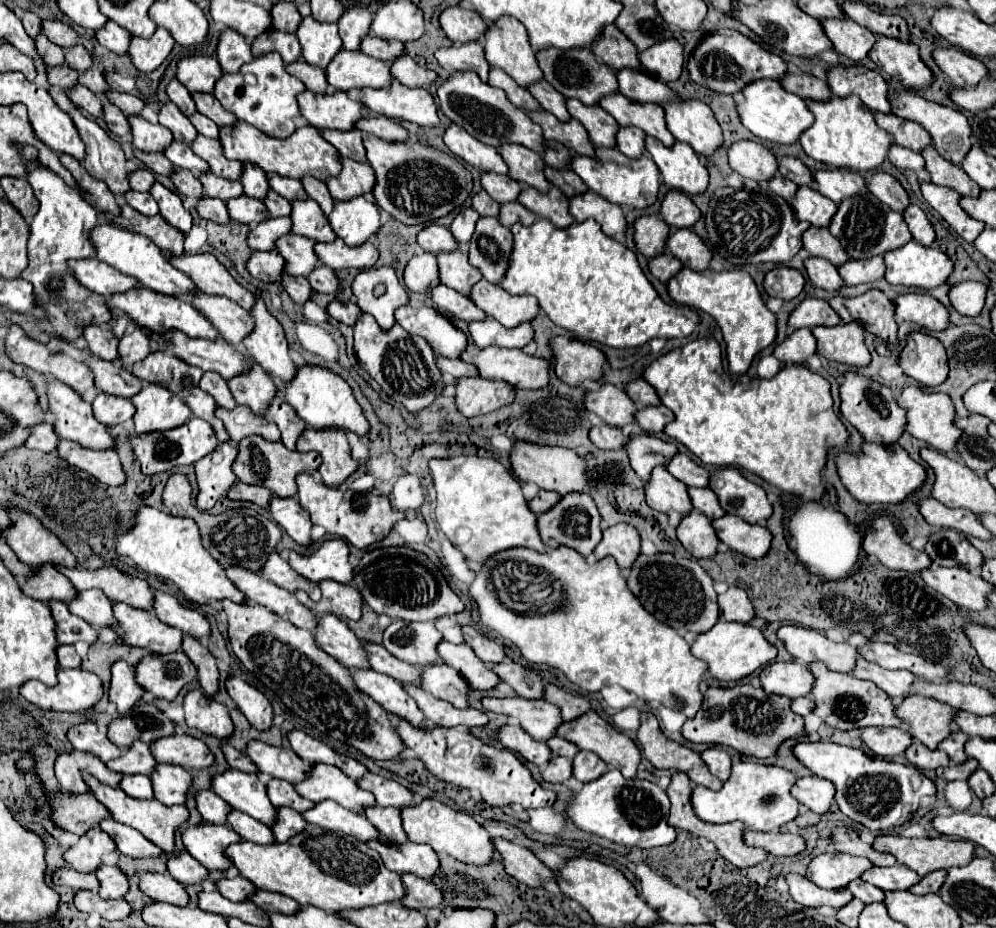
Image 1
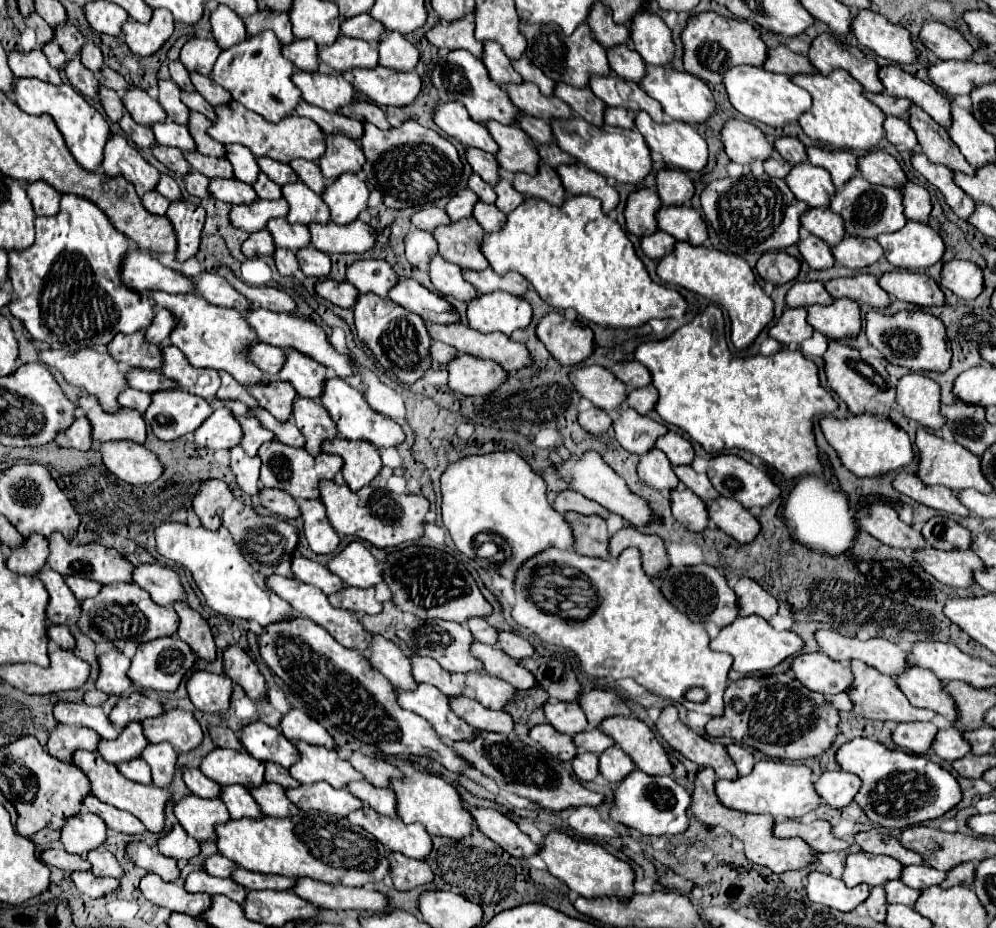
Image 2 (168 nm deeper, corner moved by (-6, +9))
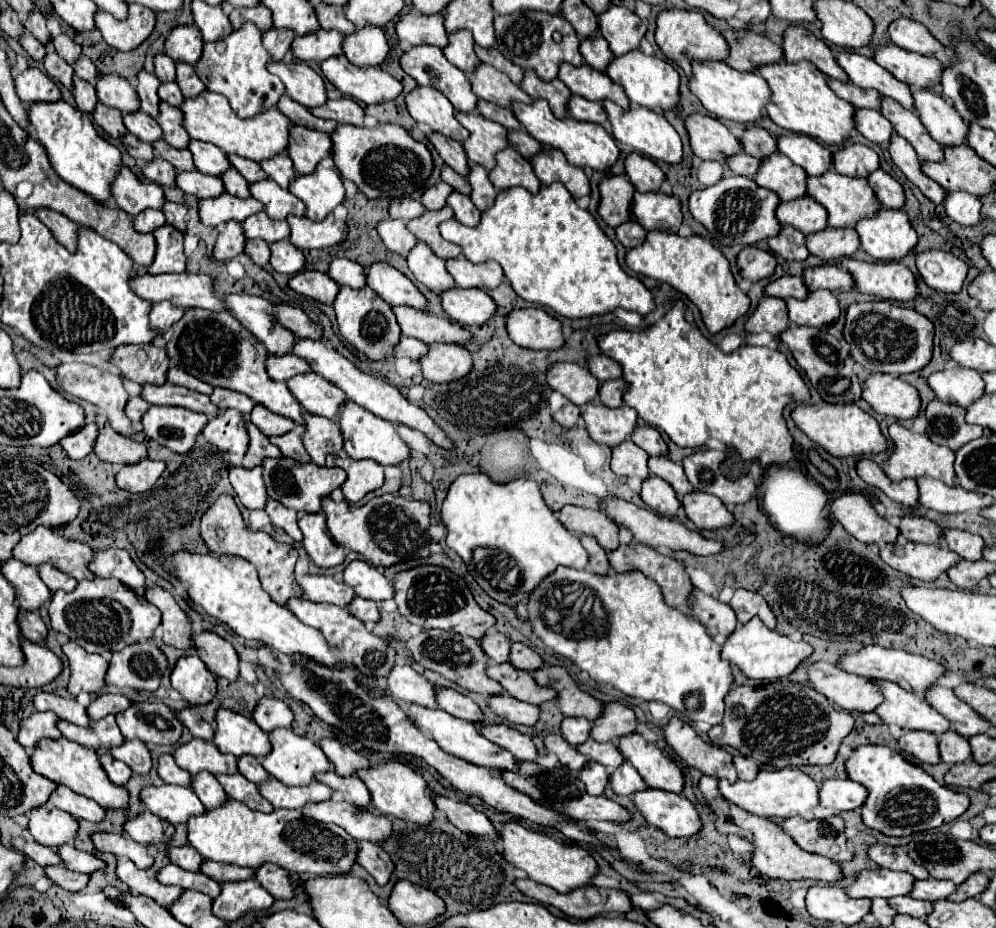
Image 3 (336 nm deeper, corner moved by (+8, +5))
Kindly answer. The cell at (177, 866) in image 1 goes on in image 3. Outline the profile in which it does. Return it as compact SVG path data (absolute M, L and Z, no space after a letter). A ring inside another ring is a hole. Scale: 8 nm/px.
M143 810L135 818L127 818L123 824L123 830L127 836L131 836L139 844L159 844L159 842L169 842L173 836L173 826L149 810Z

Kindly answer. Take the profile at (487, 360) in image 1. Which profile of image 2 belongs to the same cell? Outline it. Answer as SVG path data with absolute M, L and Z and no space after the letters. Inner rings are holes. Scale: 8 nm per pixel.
M451 324L451 326L429 326L429 334L433 340L441 340L463 354L471 354L475 358L493 360L503 366L507 372L529 368L533 364L531 352L525 344L509 340L503 332L477 332L465 324Z

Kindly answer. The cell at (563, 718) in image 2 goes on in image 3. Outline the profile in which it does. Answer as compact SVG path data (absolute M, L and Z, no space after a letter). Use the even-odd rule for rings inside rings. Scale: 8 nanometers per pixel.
M565 718L561 724L561 734L571 746L579 746L585 740L589 740L589 732L593 728L593 722L587 718Z

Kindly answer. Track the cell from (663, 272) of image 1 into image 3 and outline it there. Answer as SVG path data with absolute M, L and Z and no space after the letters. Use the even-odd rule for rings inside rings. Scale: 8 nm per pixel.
M629 220L625 224L619 224L615 228L615 234L617 234L617 240L625 246L625 248L633 248L637 244L643 242L645 238L645 230L635 222L635 220Z

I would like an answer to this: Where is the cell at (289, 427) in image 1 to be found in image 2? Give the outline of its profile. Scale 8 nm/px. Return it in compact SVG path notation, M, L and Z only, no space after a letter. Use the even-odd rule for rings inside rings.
M297 396L293 402L291 420L297 422L299 432L305 436L305 450L309 454L319 454L321 442L337 436L335 424L331 424L329 414L323 410L323 406L319 406L317 400Z

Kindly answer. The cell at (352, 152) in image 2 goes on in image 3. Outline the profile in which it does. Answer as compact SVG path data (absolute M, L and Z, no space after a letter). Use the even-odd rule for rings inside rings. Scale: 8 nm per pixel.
M291 124L287 156L293 160L299 174L309 174L321 160L331 156L331 138L325 132Z

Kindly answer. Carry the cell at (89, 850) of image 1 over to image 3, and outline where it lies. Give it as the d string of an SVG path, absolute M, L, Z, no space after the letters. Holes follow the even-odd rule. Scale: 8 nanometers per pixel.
M41 804L33 808L29 814L27 830L29 834L43 846L57 848L65 842L69 842L77 834L77 820L63 810L57 810L55 806Z

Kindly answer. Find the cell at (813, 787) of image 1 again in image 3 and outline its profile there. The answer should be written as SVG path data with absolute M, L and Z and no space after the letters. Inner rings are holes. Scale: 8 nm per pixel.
M825 780L819 790L821 806L831 808L835 812L859 810L865 804L867 788L853 780Z

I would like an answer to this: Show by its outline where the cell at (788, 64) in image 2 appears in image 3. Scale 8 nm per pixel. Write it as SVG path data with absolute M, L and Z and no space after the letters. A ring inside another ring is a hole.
M729 28L721 34L729 44L729 56L725 58L725 64L729 64L735 70L755 72L763 64L775 64L783 60L781 46L749 28Z

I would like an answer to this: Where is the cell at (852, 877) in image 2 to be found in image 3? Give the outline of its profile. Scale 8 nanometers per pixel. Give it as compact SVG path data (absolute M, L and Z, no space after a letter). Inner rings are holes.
M865 870L855 876L853 886L847 890L853 898L895 898L907 896L913 890L915 878L905 872L893 870Z

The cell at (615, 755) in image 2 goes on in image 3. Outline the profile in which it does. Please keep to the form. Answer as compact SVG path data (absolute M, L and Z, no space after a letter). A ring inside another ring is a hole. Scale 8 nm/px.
M625 762L625 766L619 766L617 770L611 772L609 784L615 790L615 794L619 794L619 796L633 796L635 792L649 788L645 784L645 780L641 778L641 774L629 762Z

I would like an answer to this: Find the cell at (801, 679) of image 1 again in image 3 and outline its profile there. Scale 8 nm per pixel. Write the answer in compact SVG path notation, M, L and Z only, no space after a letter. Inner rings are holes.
M827 662L807 664L807 668L811 686L849 712L875 712L875 708L883 702L879 686L869 682L869 678L849 674Z

